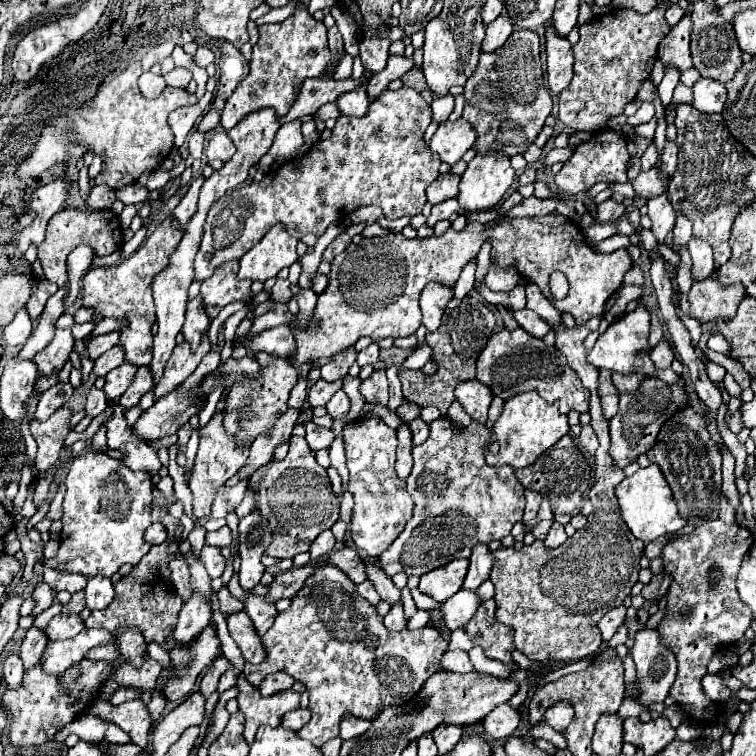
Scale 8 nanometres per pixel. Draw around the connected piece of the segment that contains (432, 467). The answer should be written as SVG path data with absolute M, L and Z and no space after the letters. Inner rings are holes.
M440 417L430 425L430 437L422 445L416 445L412 449L414 469L406 479L406 489L414 499L414 517L406 523L406 529L400 533L394 545L390 545L390 549L386 549L386 553L380 553L378 557L380 567L388 577L400 571L420 577L450 563L452 559L470 557L470 551L476 543L504 539L506 535L510 535L512 525L516 521L522 521L526 505L524 485L518 483L514 469L508 469L508 465L490 467L484 461L484 447L490 441L490 435L492 431L478 421L472 421L468 427L456 431L448 419Z

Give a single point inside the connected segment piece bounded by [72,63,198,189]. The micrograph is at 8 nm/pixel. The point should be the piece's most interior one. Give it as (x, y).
(131, 134)

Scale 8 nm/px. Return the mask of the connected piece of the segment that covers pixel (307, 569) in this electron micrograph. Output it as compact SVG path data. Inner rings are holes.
M312 563L312 565L304 565L300 569L290 569L290 571L284 571L284 573L278 573L274 583L270 585L270 601L278 601L282 597L288 597L292 599L300 589L302 585L306 583L306 579L318 569L322 567L324 563Z

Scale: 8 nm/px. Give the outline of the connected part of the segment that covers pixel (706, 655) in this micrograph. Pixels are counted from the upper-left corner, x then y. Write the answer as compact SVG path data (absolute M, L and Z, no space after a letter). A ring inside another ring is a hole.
M714 519L704 521L690 535L682 535L676 541L668 543L662 551L664 569L674 577L666 593L668 615L658 625L662 643L672 647L678 659L678 673L674 685L670 687L670 695L696 723L706 725L716 721L716 717L720 715L718 703L710 701L700 685L700 679L706 675L710 657L716 651L734 645L752 623L752 611L736 591L736 575L752 543L754 537L748 529L736 523ZM712 569L722 571L718 585L712 585L708 579L708 571Z

